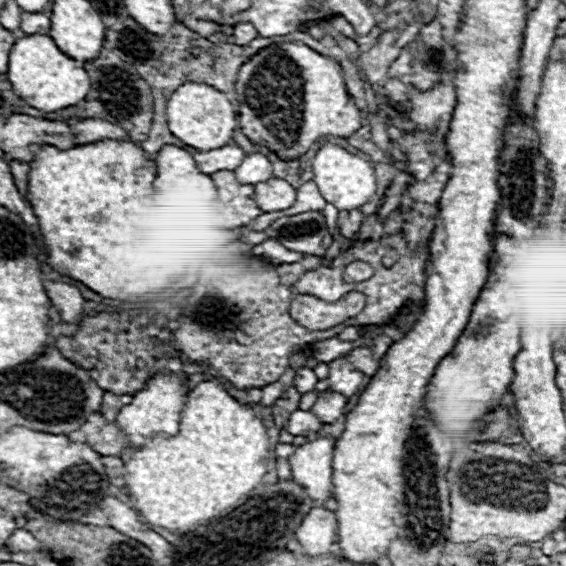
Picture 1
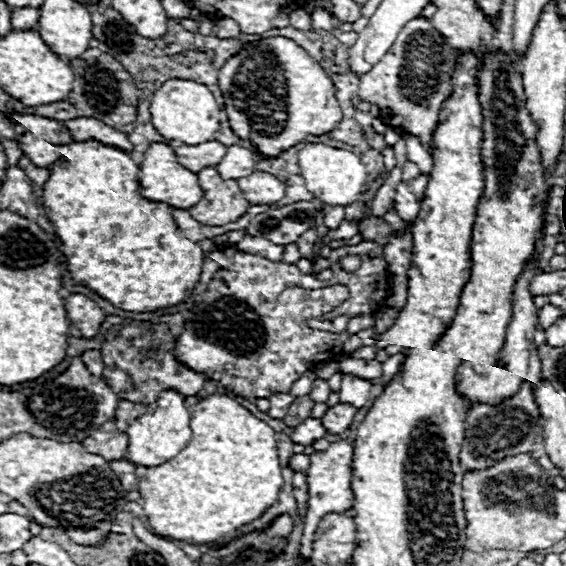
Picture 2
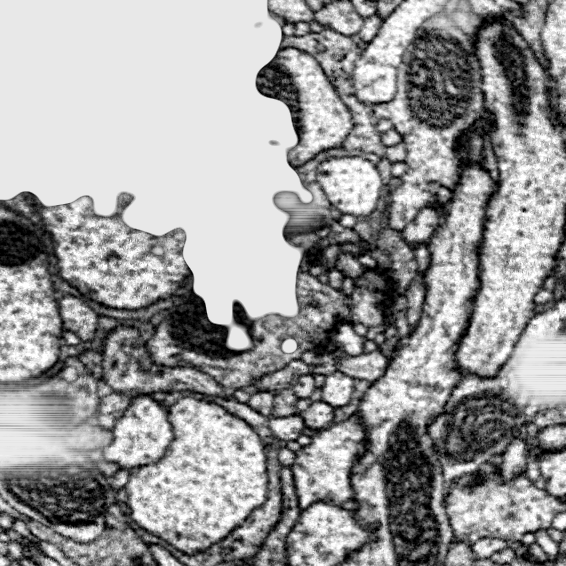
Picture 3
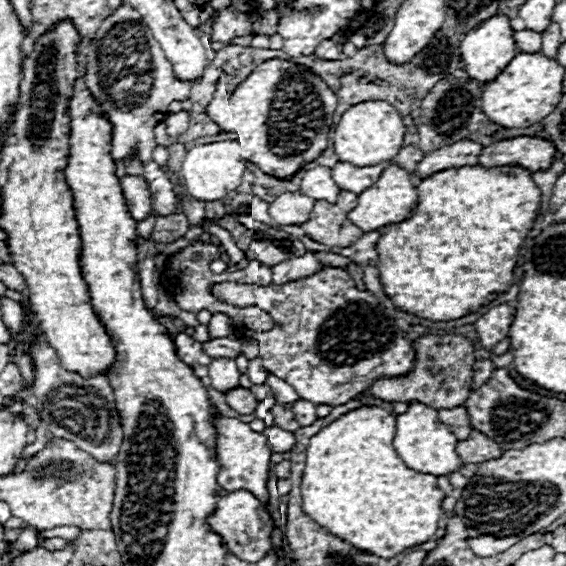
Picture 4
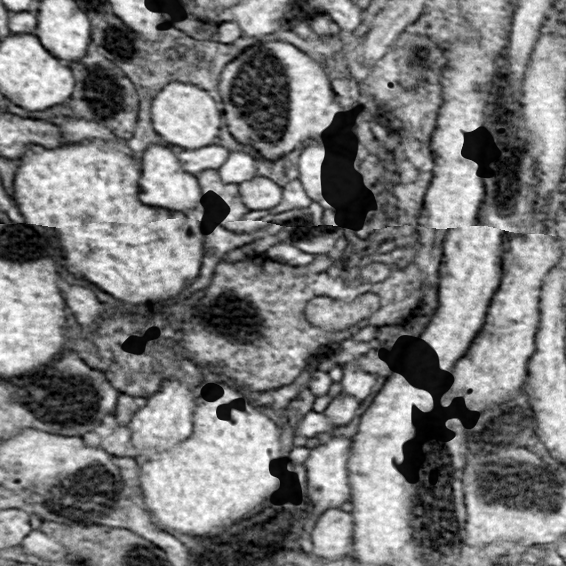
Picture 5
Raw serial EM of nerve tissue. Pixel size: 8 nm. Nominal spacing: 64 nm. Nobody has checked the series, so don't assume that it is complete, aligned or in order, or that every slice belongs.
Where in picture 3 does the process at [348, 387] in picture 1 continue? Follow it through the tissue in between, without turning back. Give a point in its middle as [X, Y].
[338, 392]

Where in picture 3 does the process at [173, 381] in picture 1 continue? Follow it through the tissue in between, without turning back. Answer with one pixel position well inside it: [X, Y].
[143, 435]

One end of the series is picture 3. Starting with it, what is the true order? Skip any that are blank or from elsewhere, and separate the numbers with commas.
3, 4, 2, 5, 1

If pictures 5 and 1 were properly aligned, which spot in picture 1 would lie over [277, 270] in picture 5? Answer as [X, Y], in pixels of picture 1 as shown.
[262, 268]

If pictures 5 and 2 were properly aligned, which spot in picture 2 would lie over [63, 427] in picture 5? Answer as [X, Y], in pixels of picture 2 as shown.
[62, 432]

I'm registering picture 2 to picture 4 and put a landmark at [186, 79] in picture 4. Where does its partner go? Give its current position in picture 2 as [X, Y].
[362, 85]

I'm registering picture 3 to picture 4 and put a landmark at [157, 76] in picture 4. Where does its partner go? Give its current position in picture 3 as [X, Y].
[405, 89]

